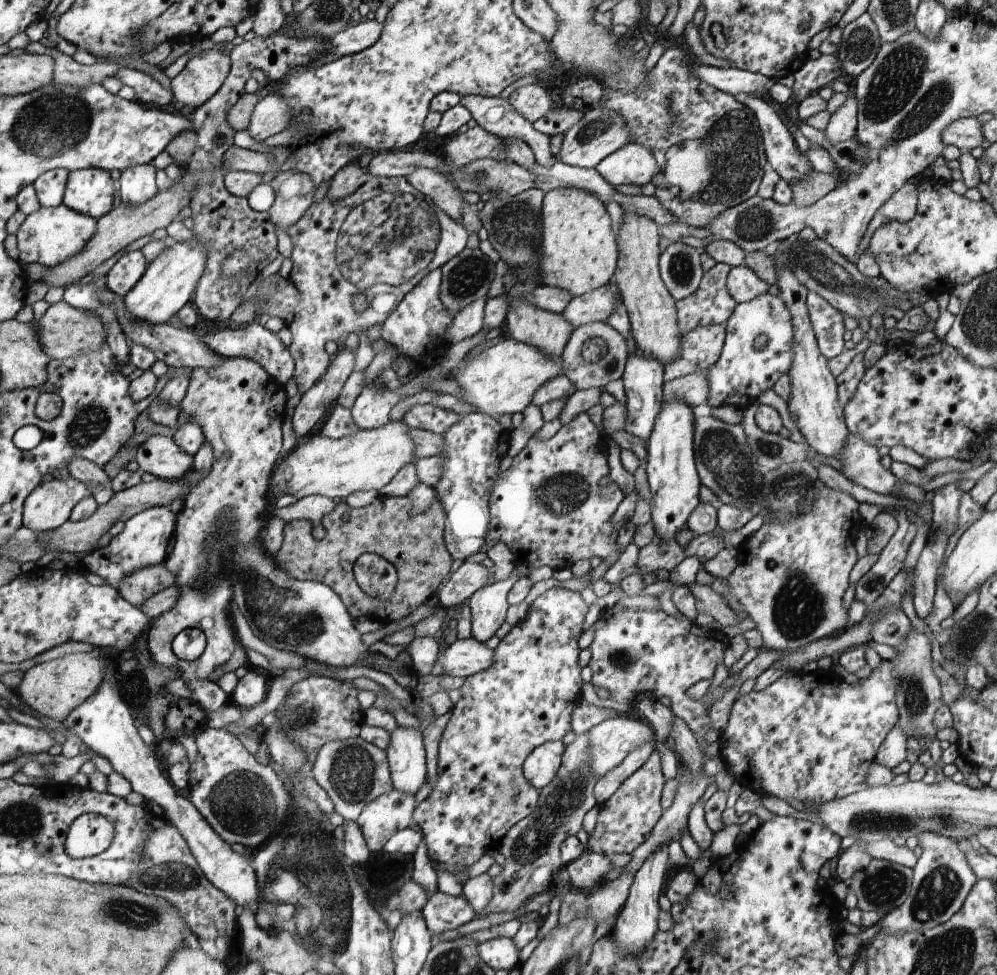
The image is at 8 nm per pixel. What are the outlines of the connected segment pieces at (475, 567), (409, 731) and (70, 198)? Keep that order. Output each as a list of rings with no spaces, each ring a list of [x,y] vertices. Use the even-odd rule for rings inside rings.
[[[466,561],[461,564],[444,584],[444,589],[440,590],[440,605],[450,611],[468,602],[474,592],[488,585],[488,574],[490,571],[480,562]]]
[[[397,724],[385,748],[390,763],[392,784],[396,790],[416,796],[426,782],[427,766],[422,729]]]
[[[84,168],[71,172],[64,205],[99,219],[114,206],[114,180],[106,170]]]

